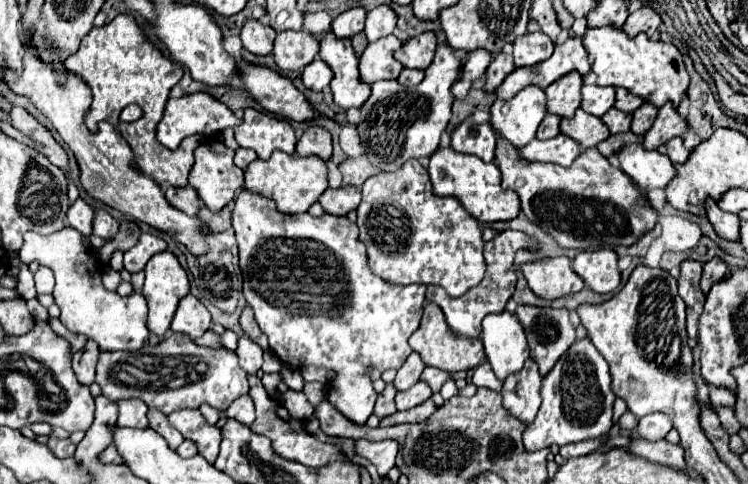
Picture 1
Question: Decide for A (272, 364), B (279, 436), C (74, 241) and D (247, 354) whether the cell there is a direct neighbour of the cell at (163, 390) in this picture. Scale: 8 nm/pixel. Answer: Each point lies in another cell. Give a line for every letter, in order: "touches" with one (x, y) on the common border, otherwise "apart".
A: apart
B: touches (248, 384)
C: touches (119, 350)
D: touches (239, 364)

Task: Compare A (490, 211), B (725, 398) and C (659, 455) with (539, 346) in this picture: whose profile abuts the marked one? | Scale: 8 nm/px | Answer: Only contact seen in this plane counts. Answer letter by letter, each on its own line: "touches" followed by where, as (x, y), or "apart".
A: apart
B: apart
C: apart

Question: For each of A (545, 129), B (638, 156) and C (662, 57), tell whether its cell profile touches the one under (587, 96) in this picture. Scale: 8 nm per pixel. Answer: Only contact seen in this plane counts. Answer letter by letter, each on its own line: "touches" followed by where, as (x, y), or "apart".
A: apart
B: apart
C: touches (605, 86)

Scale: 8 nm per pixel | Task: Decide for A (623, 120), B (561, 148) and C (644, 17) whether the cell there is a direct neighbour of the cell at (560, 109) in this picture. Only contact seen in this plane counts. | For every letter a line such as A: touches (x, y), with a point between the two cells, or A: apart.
A: apart
B: apart
C: apart

